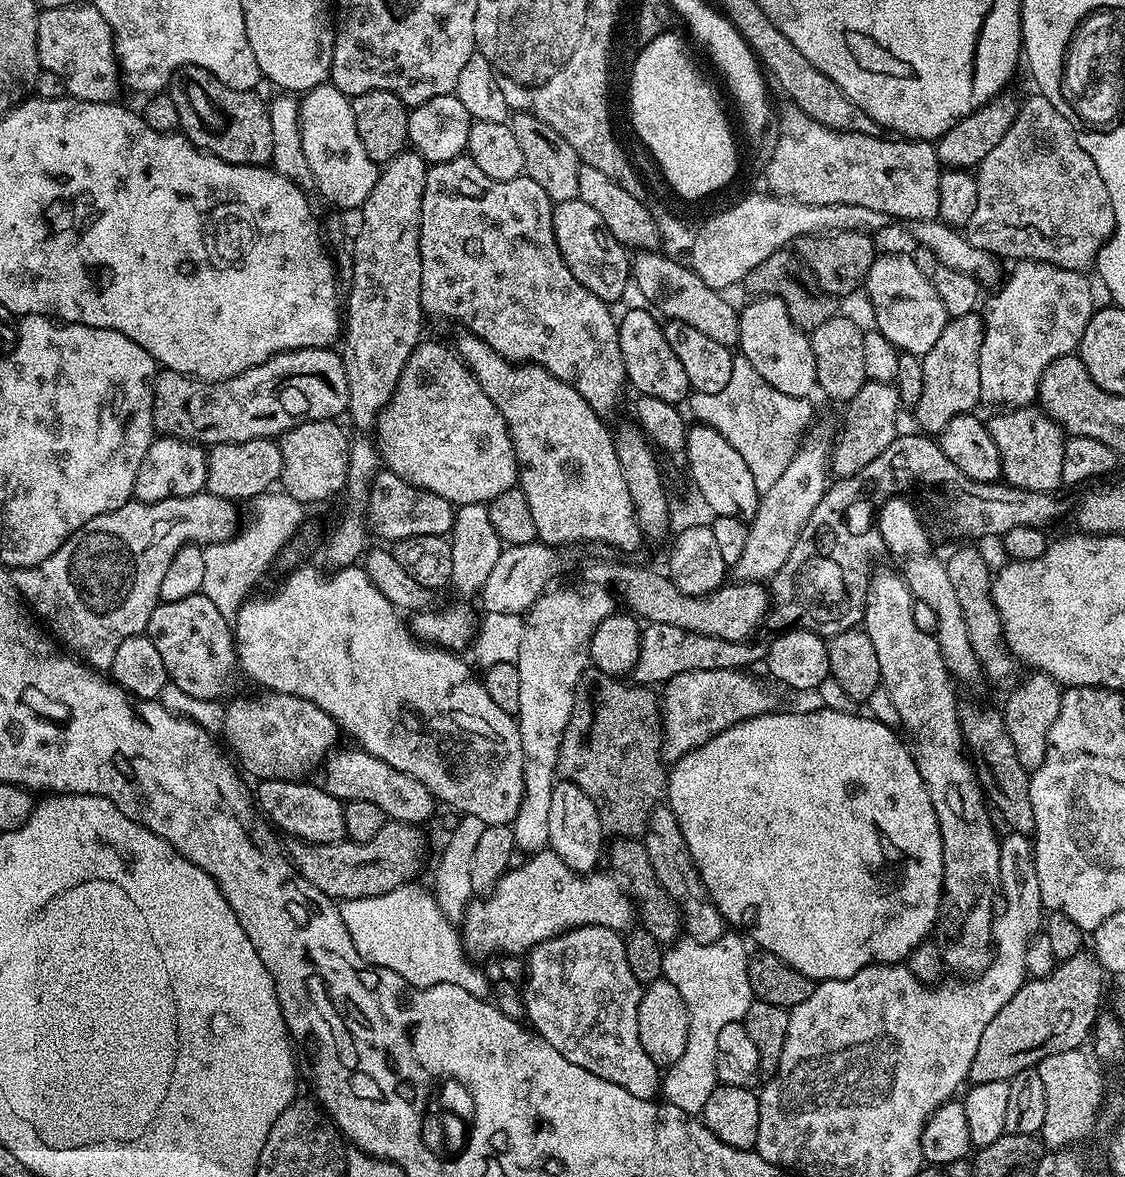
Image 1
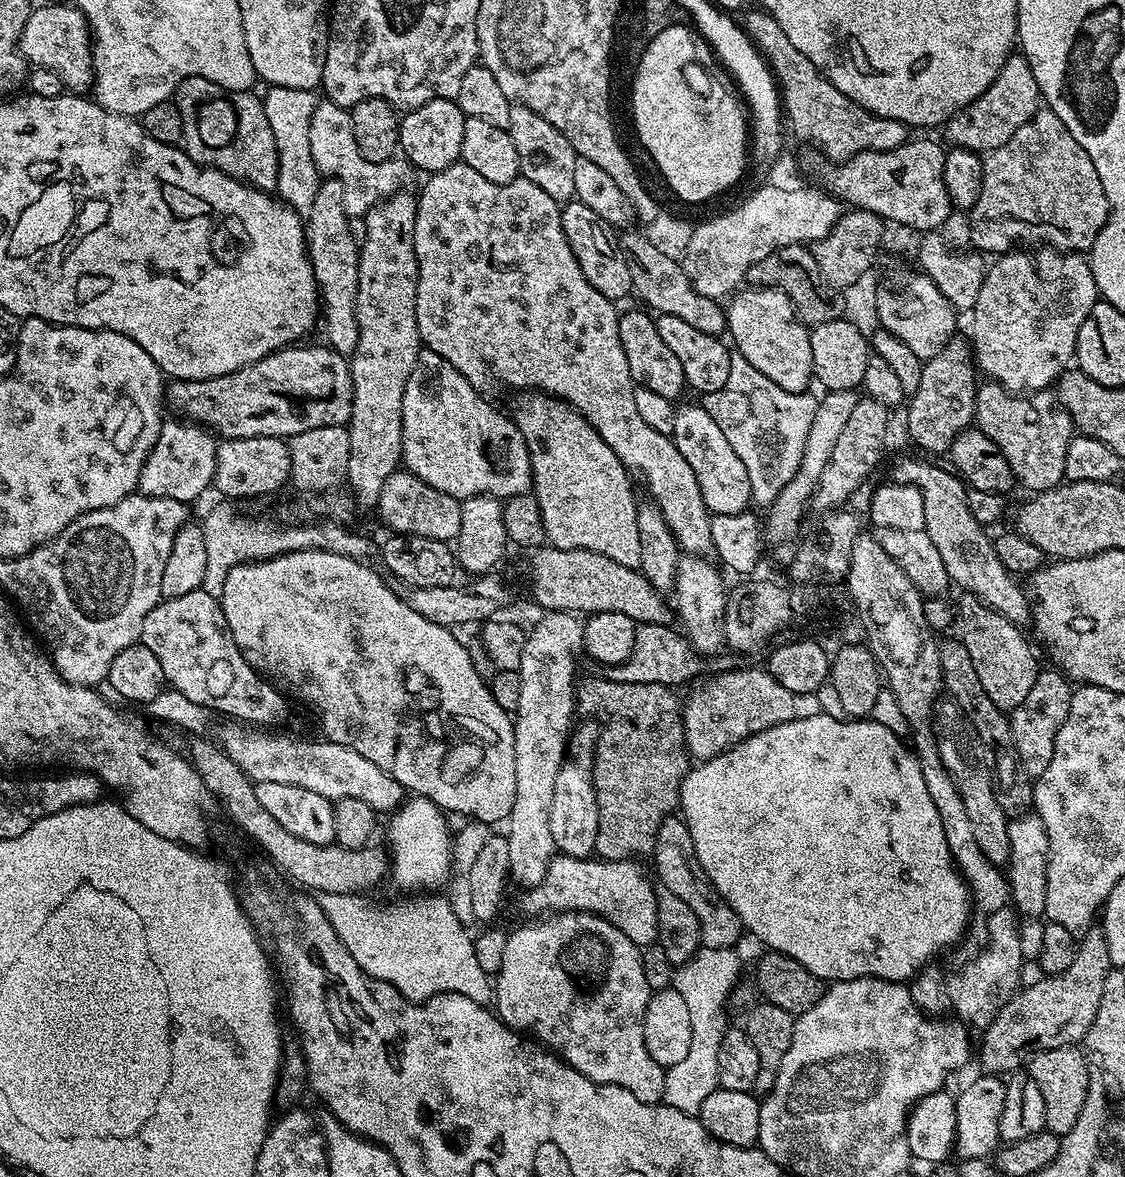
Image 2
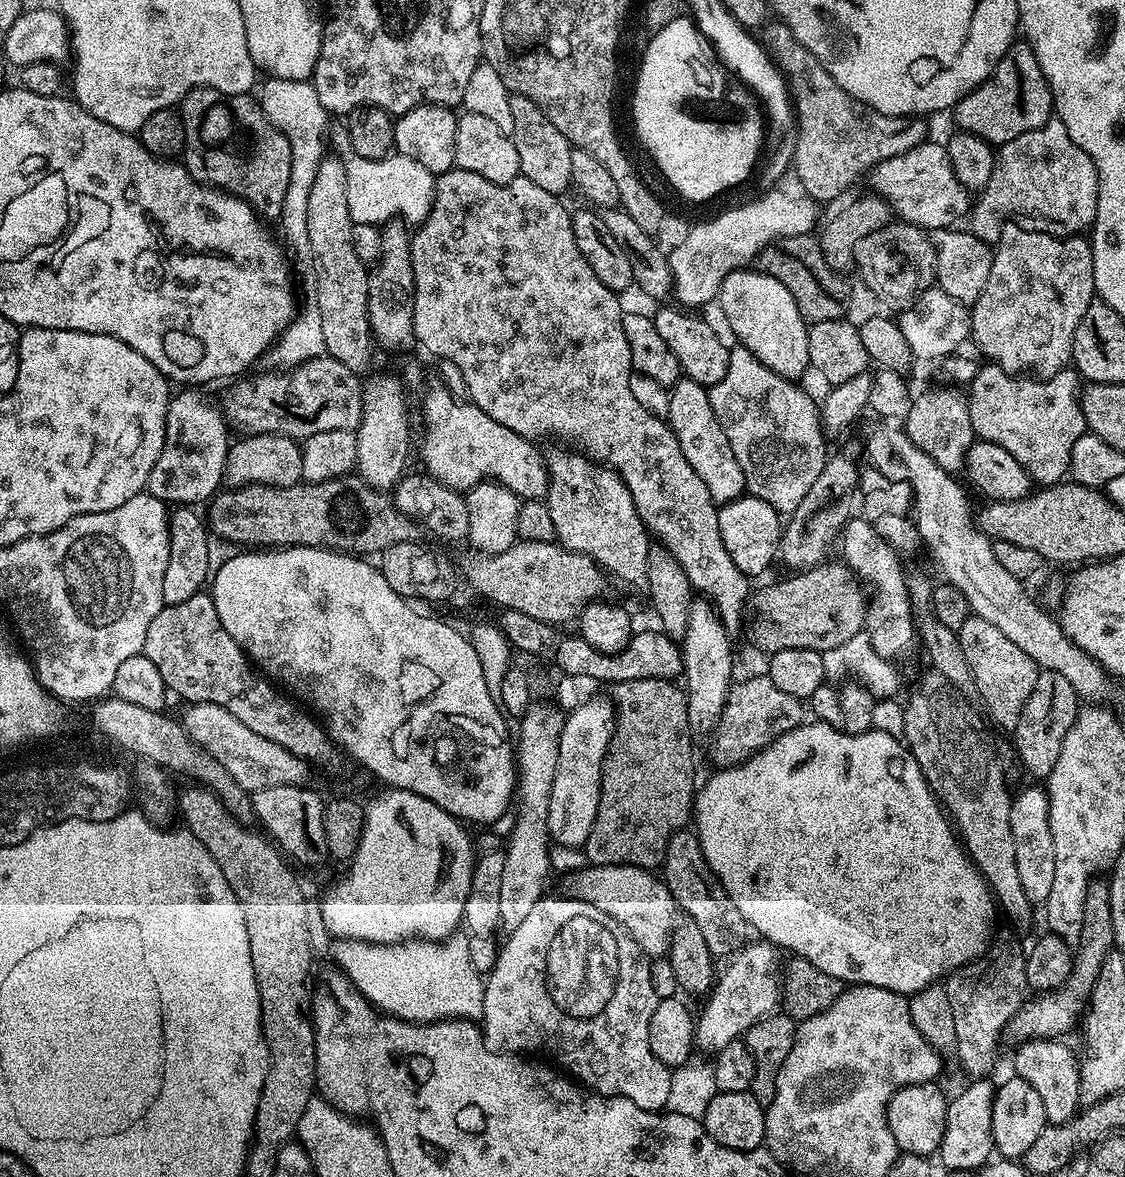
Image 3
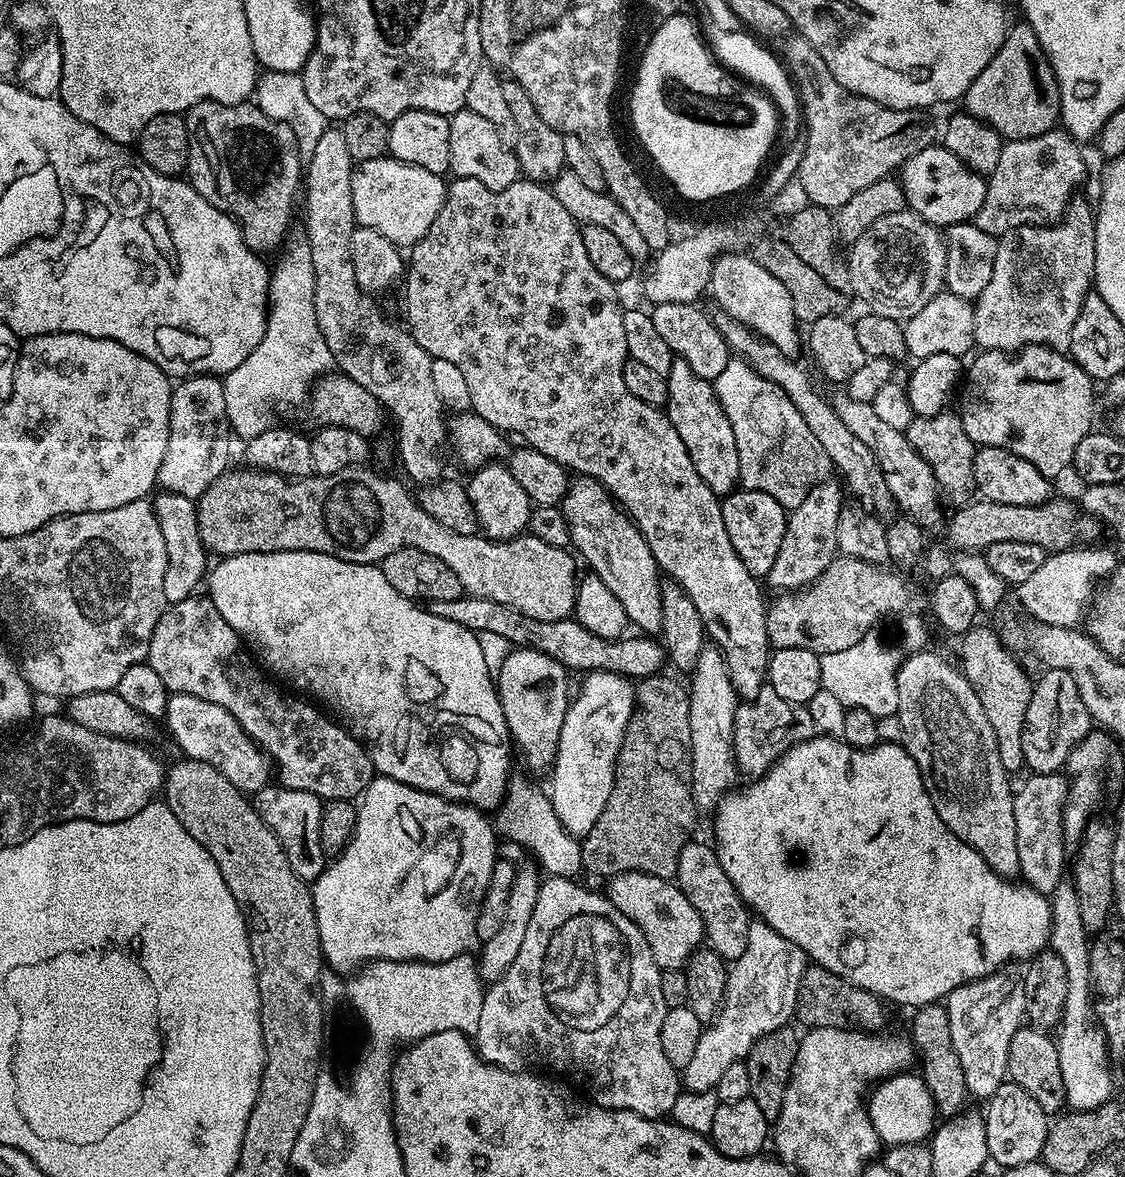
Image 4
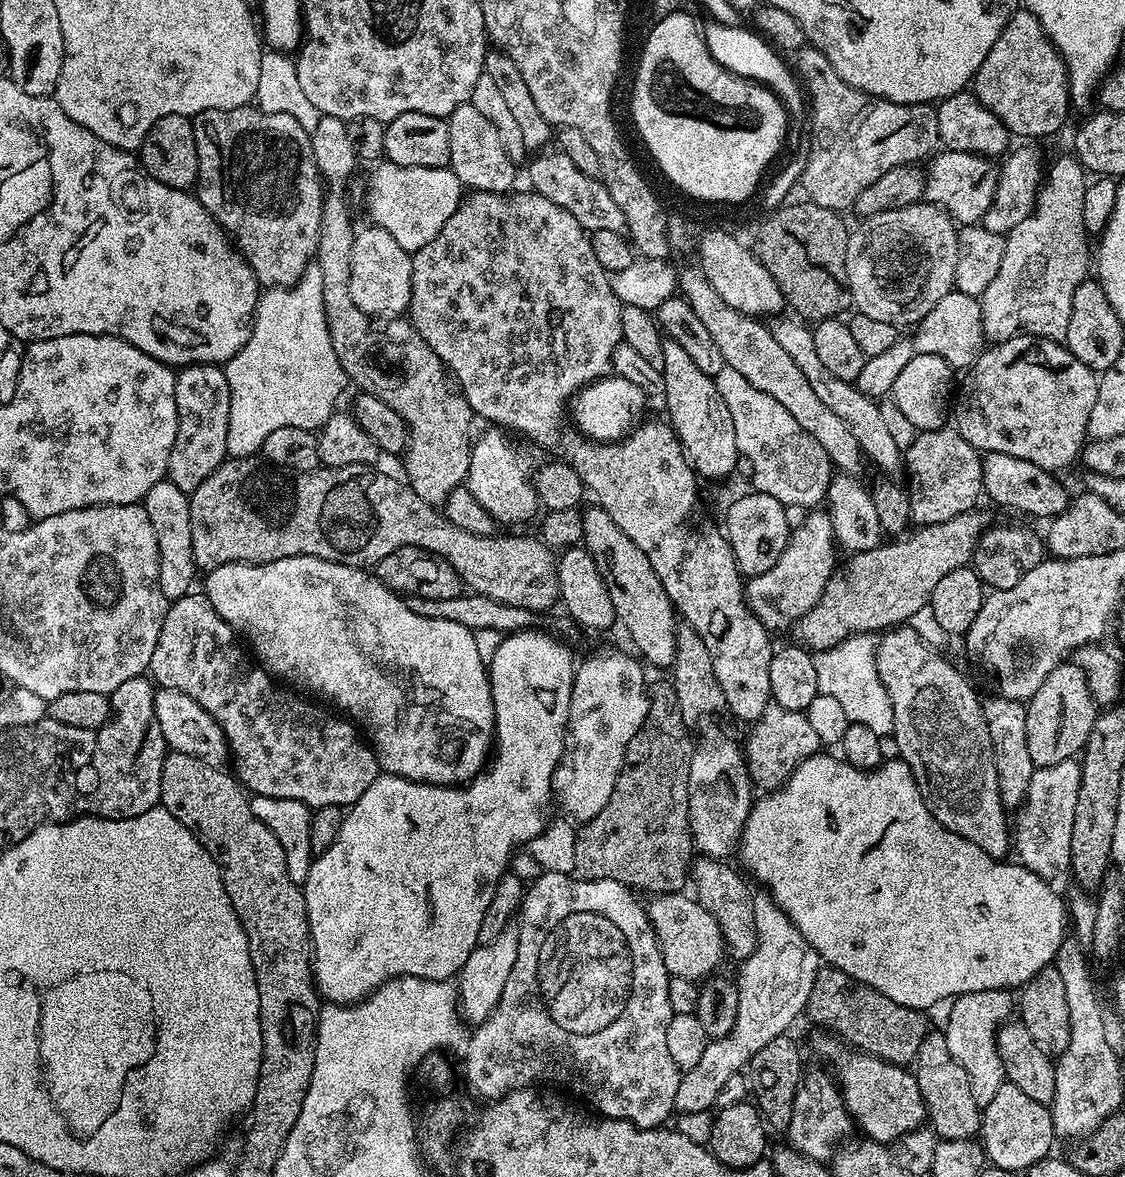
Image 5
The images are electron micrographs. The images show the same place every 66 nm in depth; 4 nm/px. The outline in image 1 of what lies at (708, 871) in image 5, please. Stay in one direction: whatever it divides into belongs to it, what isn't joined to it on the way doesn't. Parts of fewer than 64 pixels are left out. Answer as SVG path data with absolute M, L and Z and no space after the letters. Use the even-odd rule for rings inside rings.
M661 806L649 814L648 829L642 839L646 854L650 854L650 866L654 866L654 874L658 874L658 882L662 882L666 894L670 894L670 898L674 898L674 902L680 907L680 914L684 919L682 928L687 939L711 944L722 938L726 933L724 915L718 910L702 882L700 871L686 846L686 838L682 838L682 826L678 826L678 818L674 818L671 808Z

